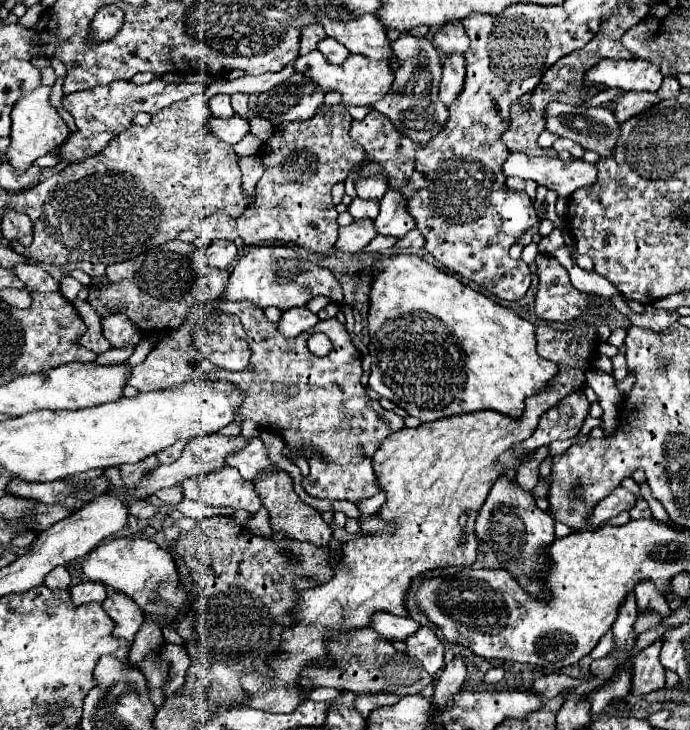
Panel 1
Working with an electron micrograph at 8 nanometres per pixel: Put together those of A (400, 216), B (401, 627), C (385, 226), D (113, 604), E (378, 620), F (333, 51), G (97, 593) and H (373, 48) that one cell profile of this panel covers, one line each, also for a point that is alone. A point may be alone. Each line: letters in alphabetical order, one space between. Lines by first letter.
A C
B E
D
F
G
H

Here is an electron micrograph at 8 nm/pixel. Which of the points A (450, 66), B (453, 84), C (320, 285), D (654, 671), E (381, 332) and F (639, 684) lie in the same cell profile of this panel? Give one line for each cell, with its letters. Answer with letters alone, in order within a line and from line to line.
A B
C
D F
E

